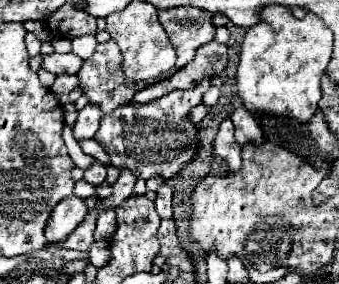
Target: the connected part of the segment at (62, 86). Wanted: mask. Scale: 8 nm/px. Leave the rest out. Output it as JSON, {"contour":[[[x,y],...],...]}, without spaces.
{"contour":[[[57,75],[53,83],[53,93],[59,101],[65,101],[67,95],[77,87],[77,75]]]}

